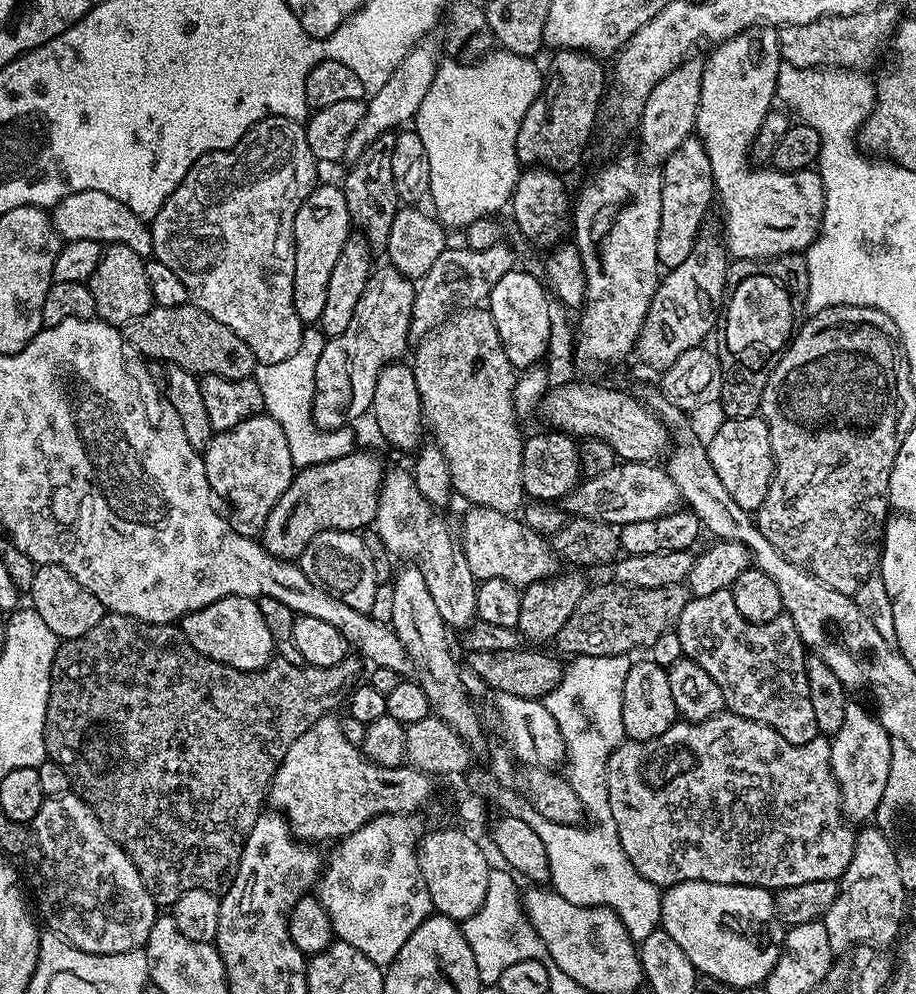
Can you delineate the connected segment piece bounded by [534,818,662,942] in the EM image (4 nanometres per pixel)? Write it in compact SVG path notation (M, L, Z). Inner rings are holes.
M604 818L597 828L584 827L580 824L534 823L534 830L538 838L542 838L546 856L550 858L554 891L579 908L614 910L622 918L633 940L645 940L661 927L662 889L634 870L626 850L622 850L616 824L611 818Z

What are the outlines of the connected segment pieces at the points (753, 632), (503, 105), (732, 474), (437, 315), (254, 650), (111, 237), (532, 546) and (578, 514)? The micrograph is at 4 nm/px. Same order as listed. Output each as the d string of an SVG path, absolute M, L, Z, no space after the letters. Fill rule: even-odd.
M723 588L714 594L692 596L686 610L682 610L674 630L682 641L685 657L698 662L698 666L702 666L702 670L706 670L706 674L710 674L710 678L722 686L727 711L770 726L791 744L805 744L818 734L808 685L806 649L794 622L787 614L781 614L765 624L751 624L742 618L742 614L738 614L738 606L734 606L731 591Z
M498 48L488 53L477 64L458 63L456 60L448 58L441 61L437 68L434 82L431 83L429 90L426 92L426 97L422 98L422 105L419 106L419 110L414 117L414 130L422 140L427 158L430 161L430 190L428 191L430 204L433 204L431 207L434 209L434 215L444 225L445 229L453 230L452 228L456 228L456 230L462 230L478 218L491 216L499 213L499 208L507 209L509 207L522 171L522 165L517 154L518 130L521 129L522 118L526 116L527 110L540 96L545 81L543 69L539 68L536 62L533 57L516 55L508 49Z
M759 414L737 420L725 419L723 423L724 425L713 434L712 441L710 439L707 441L708 457L718 478L722 478L722 486L726 486L726 490L730 490L730 498L734 498L734 502L738 502L738 506L742 506L742 510L746 510L750 514L755 513L756 509L762 506L772 485L772 476L776 473L776 459L772 453L768 424Z
M507 243L490 246L490 250L449 246L442 254L438 254L434 266L430 266L428 273L420 277L416 287L414 310L410 320L411 339L419 342L438 326L448 323L457 310L487 301L499 280L517 267L516 256L508 247Z
M227 596L215 600L202 610L186 614L178 627L194 650L239 672L259 672L274 659L272 635L262 619L259 603L253 597Z
M82 190L62 198L50 212L54 230L61 241L93 240L105 246L109 244L125 244L134 250L134 254L145 258L152 256L151 227L130 206L118 202L118 198L110 198L110 194L102 194L102 190Z
M472 506L467 510L469 512L464 516L462 547L466 562L476 575L477 581L502 578L523 590L539 580L557 575L558 557L552 551L551 543L534 530L530 530L530 526L526 526L523 519L479 506Z
M617 462L602 474L581 479L576 488L563 496L558 503L569 517L623 526L630 522L650 522L675 512L681 498L678 486L674 486L674 478L670 478L667 467L656 462Z

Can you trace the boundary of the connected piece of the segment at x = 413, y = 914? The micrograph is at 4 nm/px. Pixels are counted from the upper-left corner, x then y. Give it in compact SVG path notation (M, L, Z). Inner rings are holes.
M408 814L375 816L333 847L337 848L326 856L318 881L318 895L326 914L330 914L335 939L362 950L370 962L381 966L391 965L410 934L434 912L420 869L418 836L416 840L412 820Z

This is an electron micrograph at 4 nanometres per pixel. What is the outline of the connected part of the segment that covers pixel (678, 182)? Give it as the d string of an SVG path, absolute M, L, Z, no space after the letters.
M689 138L670 154L662 165L664 189L662 190L662 222L658 226L658 258L669 269L678 267L692 253L696 245L696 192L713 187L710 158L698 138Z

